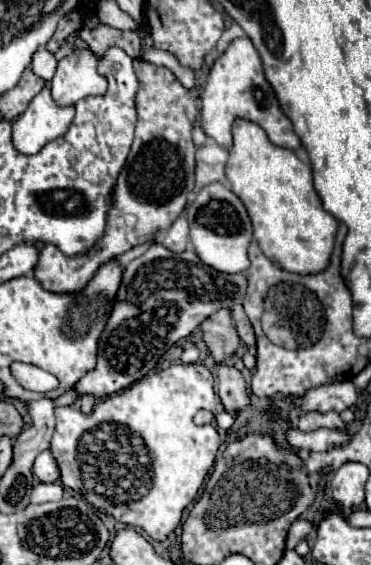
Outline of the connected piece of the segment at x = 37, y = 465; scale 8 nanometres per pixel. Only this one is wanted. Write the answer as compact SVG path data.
M42 451L34 461L34 475L42 483L56 483L60 479L60 471L56 465L56 459L50 451Z

